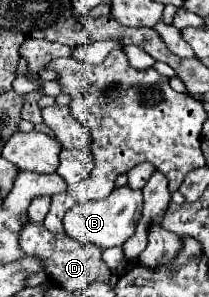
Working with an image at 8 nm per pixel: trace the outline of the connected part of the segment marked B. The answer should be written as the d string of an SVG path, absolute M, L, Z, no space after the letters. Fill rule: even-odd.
M124 185L114 189L106 199L76 203L70 211L66 211L62 223L68 237L84 245L96 245L104 251L108 247L122 245L126 239L134 235L140 219L140 211L142 211L142 191L134 191L128 185Z

